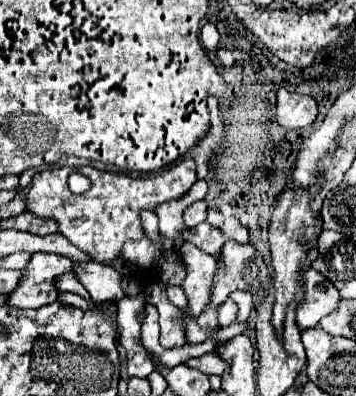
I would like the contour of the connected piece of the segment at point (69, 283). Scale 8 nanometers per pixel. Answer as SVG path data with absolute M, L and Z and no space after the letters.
M67 273L63 276L60 276L55 282L55 286L61 292L75 292L75 294L79 294L79 296L83 296L87 302L91 302L93 306L95 306L95 302L91 300L91 296L89 296L89 292L85 290L85 286L79 282L73 273Z

